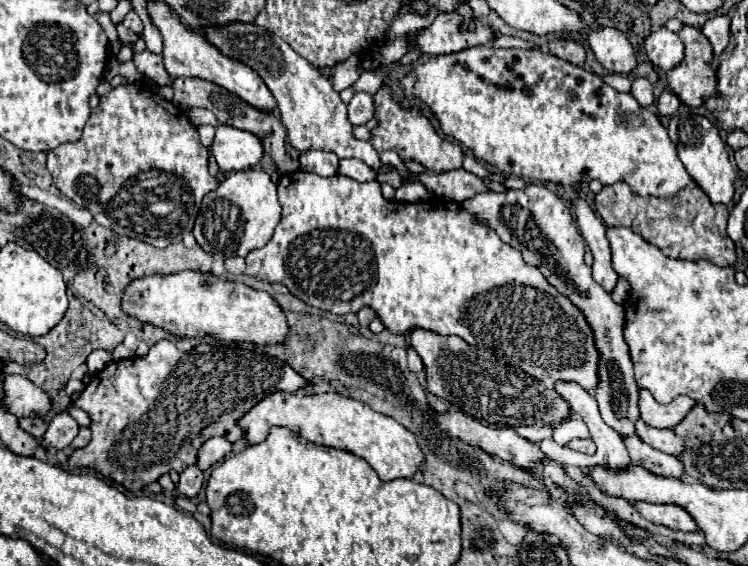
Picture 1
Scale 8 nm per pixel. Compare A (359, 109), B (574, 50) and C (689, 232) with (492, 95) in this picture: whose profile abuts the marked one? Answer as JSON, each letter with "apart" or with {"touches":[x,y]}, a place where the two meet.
{"A":"apart","B":{"touches":[563,59]},"C":{"touches":[646,195]}}

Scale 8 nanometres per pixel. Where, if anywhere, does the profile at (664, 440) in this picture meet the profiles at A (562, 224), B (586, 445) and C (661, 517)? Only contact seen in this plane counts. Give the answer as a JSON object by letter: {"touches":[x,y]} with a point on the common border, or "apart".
{"A":{"touches":[634,426]},"B":"apart","C":"apart"}

